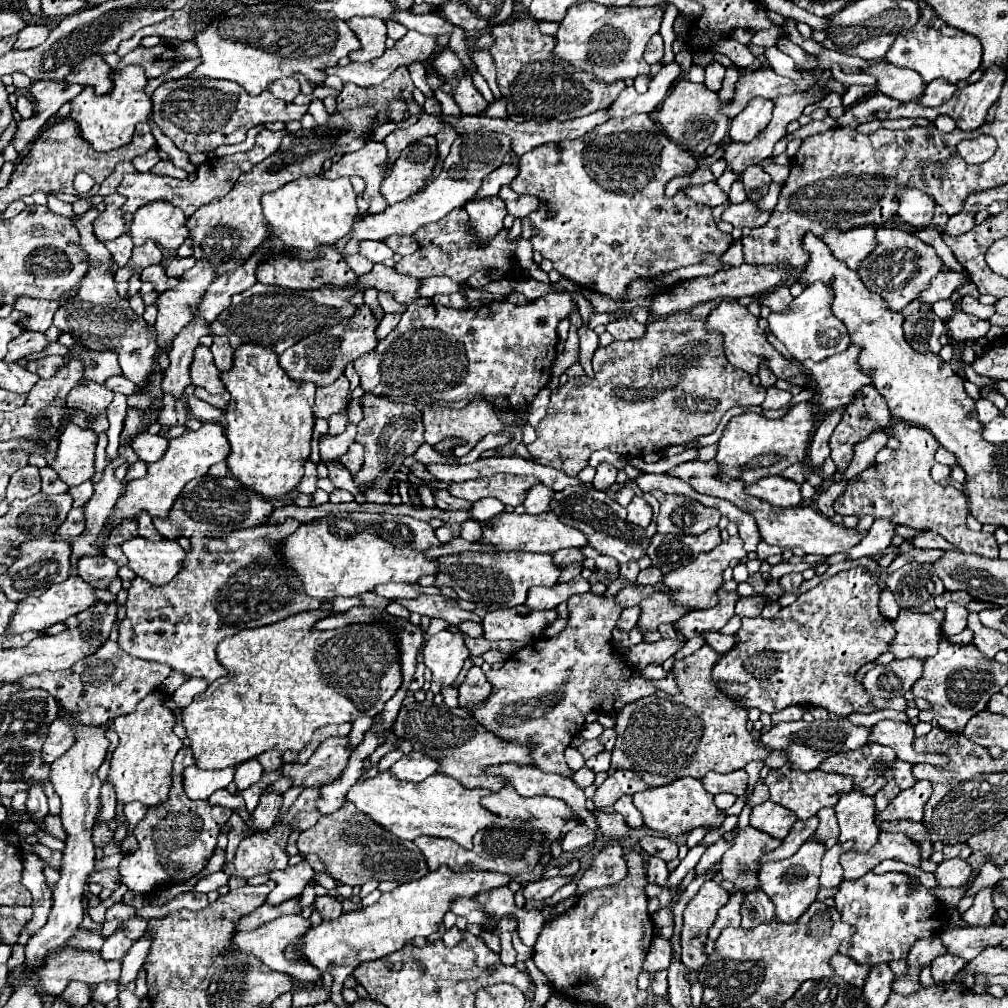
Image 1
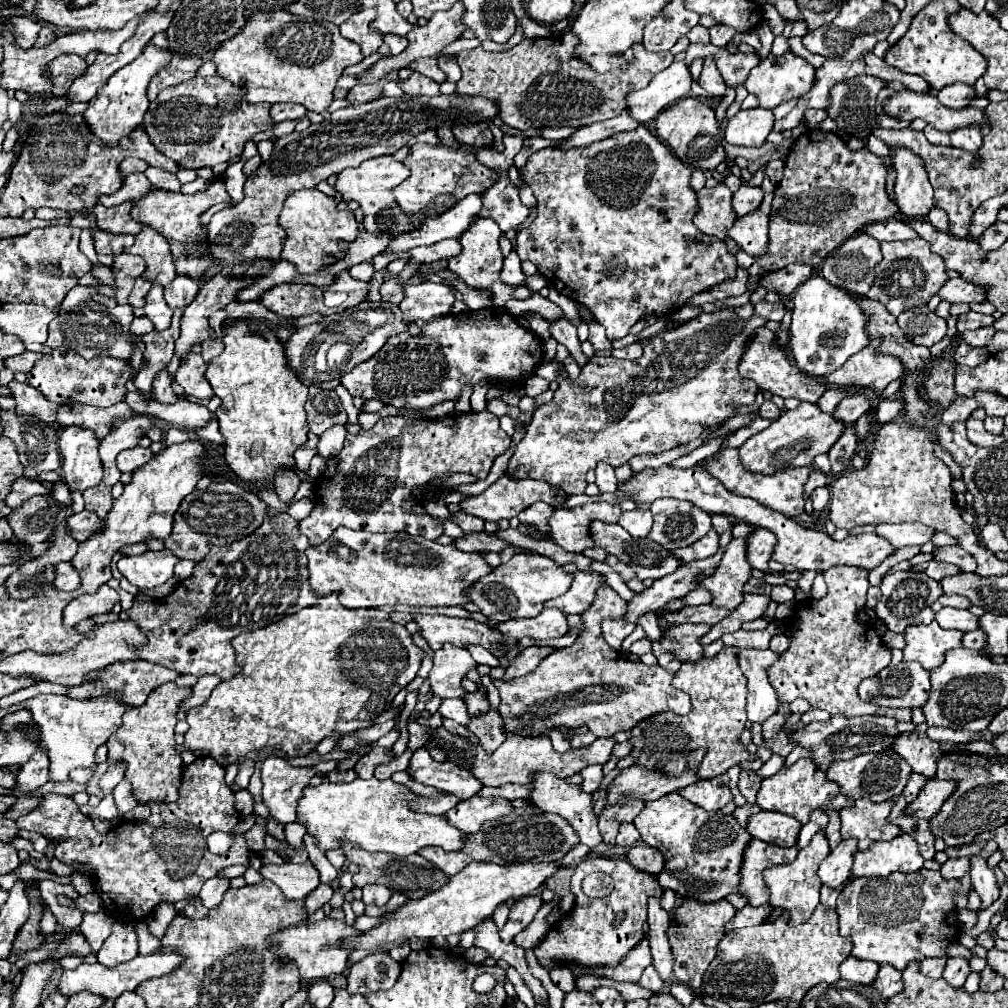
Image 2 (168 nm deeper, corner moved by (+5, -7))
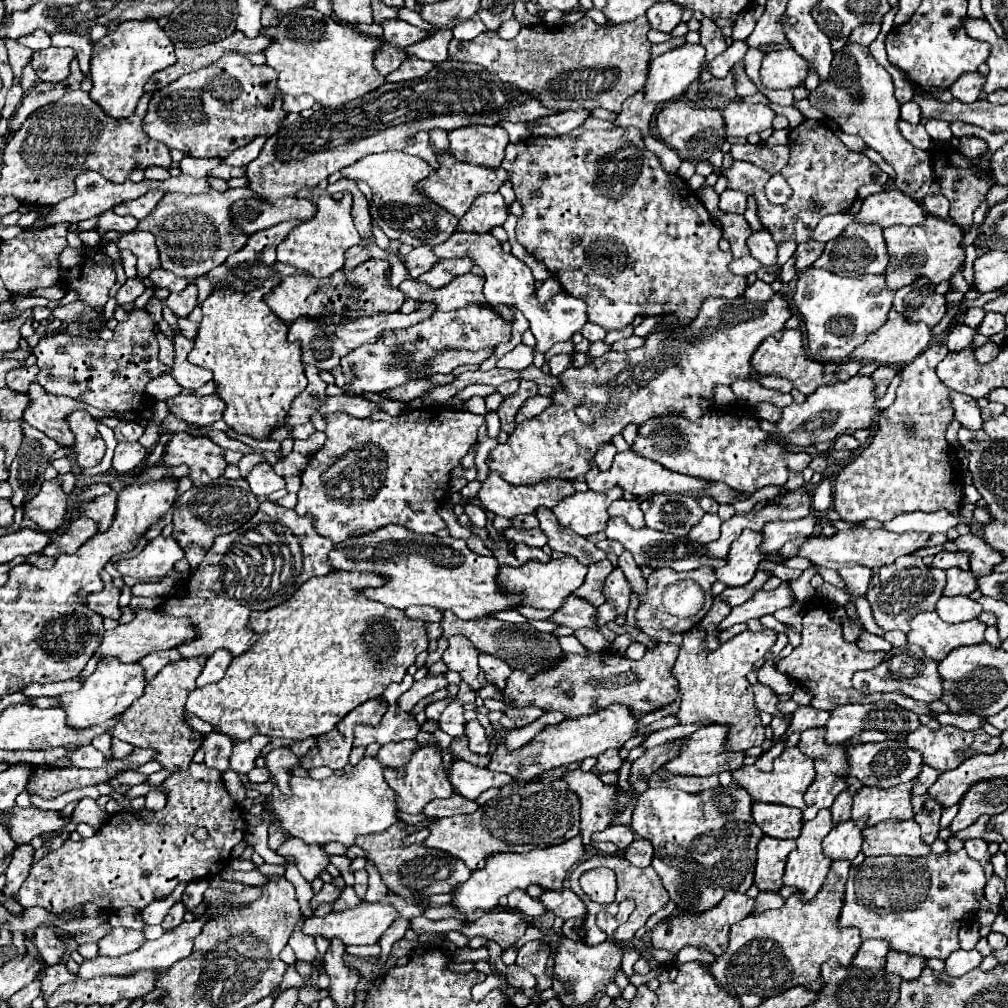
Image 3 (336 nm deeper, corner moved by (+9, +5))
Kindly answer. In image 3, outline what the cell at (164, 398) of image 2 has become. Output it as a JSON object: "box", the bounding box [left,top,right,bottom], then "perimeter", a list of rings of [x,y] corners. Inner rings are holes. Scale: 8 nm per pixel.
{"box":[156,333,174,367],"perimeter":[[[156,333],[158,335],[158,343],[160,343],[160,359],[164,365],[172,367],[172,361],[174,361],[174,347],[172,347],[172,341],[164,335],[164,333]]]}

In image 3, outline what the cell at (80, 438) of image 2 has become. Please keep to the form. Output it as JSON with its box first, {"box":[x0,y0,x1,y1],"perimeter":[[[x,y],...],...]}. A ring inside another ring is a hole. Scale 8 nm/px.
{"box":[66,411,104,469],"perimeter":[[[74,411],[70,417],[66,417],[70,431],[74,433],[74,445],[72,453],[76,459],[76,465],[80,469],[88,469],[100,463],[104,457],[104,439],[96,429],[96,421],[88,411]]]}

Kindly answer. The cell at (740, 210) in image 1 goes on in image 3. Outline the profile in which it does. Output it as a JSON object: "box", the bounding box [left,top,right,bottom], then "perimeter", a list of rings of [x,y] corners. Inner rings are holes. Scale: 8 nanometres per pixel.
{"box":[748,231,776,265],"perimeter":[[[756,231],[748,237],[748,249],[762,265],[776,265],[776,243],[766,231]]]}

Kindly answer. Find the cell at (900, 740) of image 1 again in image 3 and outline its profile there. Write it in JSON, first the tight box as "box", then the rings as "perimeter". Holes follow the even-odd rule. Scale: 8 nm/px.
{"box":[906,725,1002,771],"perimeter":[[[920,725],[918,731],[906,735],[906,745],[910,745],[910,749],[920,751],[922,757],[924,757],[924,763],[930,765],[932,769],[938,769],[938,771],[954,769],[954,767],[958,767],[966,757],[976,755],[976,753],[996,753],[996,751],[1000,749],[1000,743],[1002,743],[1000,737],[990,737],[990,735],[984,733],[982,729],[962,731],[962,729],[954,727],[954,725],[940,725],[940,729],[936,729],[936,731],[928,729],[926,725]],[[966,747],[972,747],[972,753],[960,755],[958,751],[962,751],[962,749],[966,749]]]}

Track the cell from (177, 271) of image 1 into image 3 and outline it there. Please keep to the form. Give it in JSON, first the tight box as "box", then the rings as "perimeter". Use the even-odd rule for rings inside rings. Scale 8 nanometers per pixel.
{"box":[166,283,196,317],"perimeter":[[[190,283],[186,289],[178,291],[178,293],[170,293],[166,299],[166,307],[170,311],[174,311],[178,317],[188,317],[192,313],[192,309],[196,307],[196,285]]]}

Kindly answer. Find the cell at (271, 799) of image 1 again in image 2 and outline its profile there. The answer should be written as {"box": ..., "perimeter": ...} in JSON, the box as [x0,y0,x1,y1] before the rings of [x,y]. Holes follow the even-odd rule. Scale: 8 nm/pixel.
{"box":[262,757,336,825],"perimeter":[[[268,757],[262,763],[262,799],[270,809],[270,817],[286,825],[296,821],[296,807],[302,791],[316,773],[330,773],[336,761],[320,761],[314,767],[292,767],[280,757]]]}

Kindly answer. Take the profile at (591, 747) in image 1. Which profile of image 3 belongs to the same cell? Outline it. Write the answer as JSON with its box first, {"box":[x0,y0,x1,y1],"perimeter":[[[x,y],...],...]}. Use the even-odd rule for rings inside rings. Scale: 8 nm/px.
{"box":[488,705,636,783],"perimeter":[[[610,705],[600,713],[588,715],[588,717],[578,717],[578,719],[566,719],[558,725],[546,725],[532,741],[526,745],[510,751],[502,741],[496,743],[492,755],[490,755],[490,765],[488,769],[492,771],[502,771],[512,775],[518,783],[526,783],[534,777],[538,777],[542,771],[556,769],[556,767],[566,767],[570,763],[578,763],[586,757],[596,757],[604,753],[606,749],[620,749],[630,737],[636,735],[636,717],[630,715],[628,707],[624,705]]]}

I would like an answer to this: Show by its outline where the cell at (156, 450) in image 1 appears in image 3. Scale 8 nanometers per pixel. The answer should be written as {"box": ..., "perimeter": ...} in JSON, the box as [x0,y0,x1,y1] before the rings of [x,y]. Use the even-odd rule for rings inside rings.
{"box":[112,441,148,473],"perimeter":[[[138,441],[136,443],[118,443],[112,459],[112,467],[118,473],[128,473],[138,469],[148,455],[148,449],[144,449]]]}

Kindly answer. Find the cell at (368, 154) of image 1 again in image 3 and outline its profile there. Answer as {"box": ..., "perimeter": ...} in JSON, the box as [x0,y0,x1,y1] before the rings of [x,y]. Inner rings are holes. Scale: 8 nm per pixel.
{"box":[340,151,458,247],"perimeter":[[[386,151],[386,153],[362,157],[362,161],[348,165],[340,173],[344,175],[344,179],[364,181],[370,185],[372,189],[370,211],[376,211],[376,215],[372,215],[372,221],[378,229],[386,233],[386,237],[400,239],[412,247],[420,247],[420,245],[442,243],[446,237],[450,237],[456,231],[456,223],[458,223],[458,219],[454,219],[450,213],[442,211],[438,205],[426,201],[424,195],[414,191],[414,185],[426,175],[430,175],[430,171],[432,167],[420,157],[412,157],[402,151]]]}

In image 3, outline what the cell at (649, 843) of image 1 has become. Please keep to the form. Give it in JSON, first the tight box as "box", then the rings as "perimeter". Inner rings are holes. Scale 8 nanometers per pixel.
{"box":[622,837,654,867],"perimeter":[[[636,837],[636,839],[624,849],[622,855],[624,855],[632,865],[636,865],[636,867],[648,867],[648,865],[652,863],[652,853],[654,853],[654,849],[652,849],[650,841],[646,841],[646,839],[642,839],[642,837]]]}

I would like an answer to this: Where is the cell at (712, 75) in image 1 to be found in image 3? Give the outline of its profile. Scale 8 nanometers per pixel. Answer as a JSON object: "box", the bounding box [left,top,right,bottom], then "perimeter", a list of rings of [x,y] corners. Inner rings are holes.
{"box":[700,17,726,71],"perimeter":[[[708,17],[702,19],[700,43],[702,43],[704,49],[706,49],[706,63],[704,63],[704,69],[708,71],[708,69],[710,69],[710,61],[726,49],[726,43],[724,43],[724,37],[722,37],[722,33],[720,33],[720,27],[718,27],[712,19],[708,19]]]}

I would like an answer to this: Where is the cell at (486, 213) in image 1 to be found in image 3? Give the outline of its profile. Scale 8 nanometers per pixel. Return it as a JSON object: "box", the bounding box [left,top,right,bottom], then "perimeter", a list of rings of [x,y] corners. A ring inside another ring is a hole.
{"box":[418,257,474,289],"perimeter":[[[462,257],[462,259],[440,259],[438,263],[434,263],[434,267],[424,273],[422,277],[418,277],[420,281],[432,285],[434,289],[444,287],[446,283],[452,281],[454,275],[464,275],[470,273],[470,269],[474,267],[474,263],[470,261],[470,257]]]}

